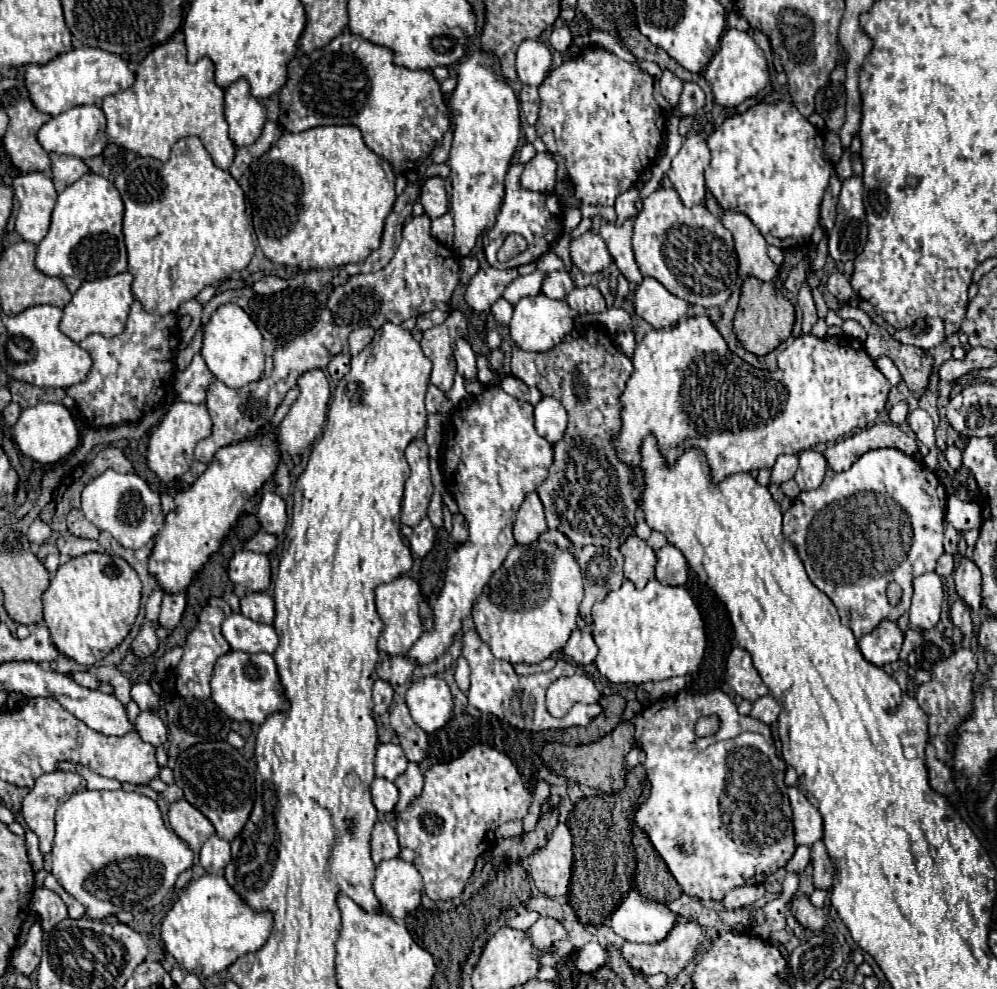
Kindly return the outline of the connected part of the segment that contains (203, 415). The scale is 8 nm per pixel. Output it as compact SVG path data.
M175 401L159 427L151 433L149 445L147 445L147 465L149 469L159 477L161 483L171 483L177 477L181 477L185 471L189 471L193 463L193 449L195 445L209 437L211 433L211 419L205 409L205 405L193 405L193 403L183 403Z

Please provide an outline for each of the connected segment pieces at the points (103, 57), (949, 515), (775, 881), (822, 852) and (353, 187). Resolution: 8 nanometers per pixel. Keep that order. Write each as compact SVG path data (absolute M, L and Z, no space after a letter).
M91 47L71 49L69 53L55 57L47 65L25 65L23 77L33 107L47 115L59 115L77 105L101 103L103 97L125 91L135 81L135 75L125 59Z
M949 495L947 501L947 511L945 511L945 519L947 523L951 523L957 531L967 531L967 519L965 515L981 515L981 509L977 503L973 501L961 501L957 495Z
M780 868L767 877L763 885L767 892L780 893L782 891L782 884L786 877L785 868Z
M817 841L813 847L811 847L811 861L813 861L813 881L815 881L815 887L819 889L827 889L831 887L833 883L833 863L829 859L829 853L827 853L827 847L823 841Z
M335 125L335 127L313 127L301 133L283 133L281 139L277 141L275 147L271 147L267 153L263 153L255 165L251 167L251 189L249 189L249 203L253 209L253 227L255 227L255 235L259 241L259 247L263 251L263 255L277 265L289 265L289 267L299 267L303 271L307 269L335 269L335 267L343 267L347 263L361 263L373 249L377 249L379 241L381 241L381 229L385 223L385 217L389 215L389 211L393 209L395 203L395 173L391 169L391 165L377 157L365 143L361 137L361 131L353 125Z

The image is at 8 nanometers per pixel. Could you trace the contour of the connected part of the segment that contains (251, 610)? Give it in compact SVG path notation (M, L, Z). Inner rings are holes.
M247 593L241 597L241 613L257 623L271 623L275 617L273 599L267 593Z

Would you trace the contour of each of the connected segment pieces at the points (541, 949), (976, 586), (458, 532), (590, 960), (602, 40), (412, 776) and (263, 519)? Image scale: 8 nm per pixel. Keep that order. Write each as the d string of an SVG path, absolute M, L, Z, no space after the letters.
M539 917L537 923L533 923L529 929L527 929L527 935L533 943L533 949L537 953L537 961L545 967L557 967L557 959L551 951L547 951L553 943L561 941L567 937L567 931L565 927L557 921L557 919L551 919L551 917Z
M959 555L959 561L957 561L953 577L955 577L957 595L971 609L979 609L981 607L981 571L975 565L975 561L967 559L965 555Z
M461 513L453 515L453 531L451 531L451 539L453 543L465 543L467 541L467 525L465 525L465 519Z
M587 943L581 951L575 955L575 967L581 973L593 973L605 963L605 949L599 943Z
M591 31L589 33L589 38L592 45L613 51L615 55L619 55L619 57L621 57L621 59L625 59L625 61L637 63L637 57L635 57L635 55L633 55L629 49L625 49L625 47L619 43L619 39L617 39L613 33Z
M409 761L407 771L401 773L395 779L395 785L399 789L399 803L395 805L395 813L399 813L401 809L405 809L409 805L409 801L413 797L417 797L417 793L421 793L421 785L423 785L423 775L419 771L419 765Z
M265 493L257 505L257 521L267 533L281 533L287 525L285 503L277 493Z

